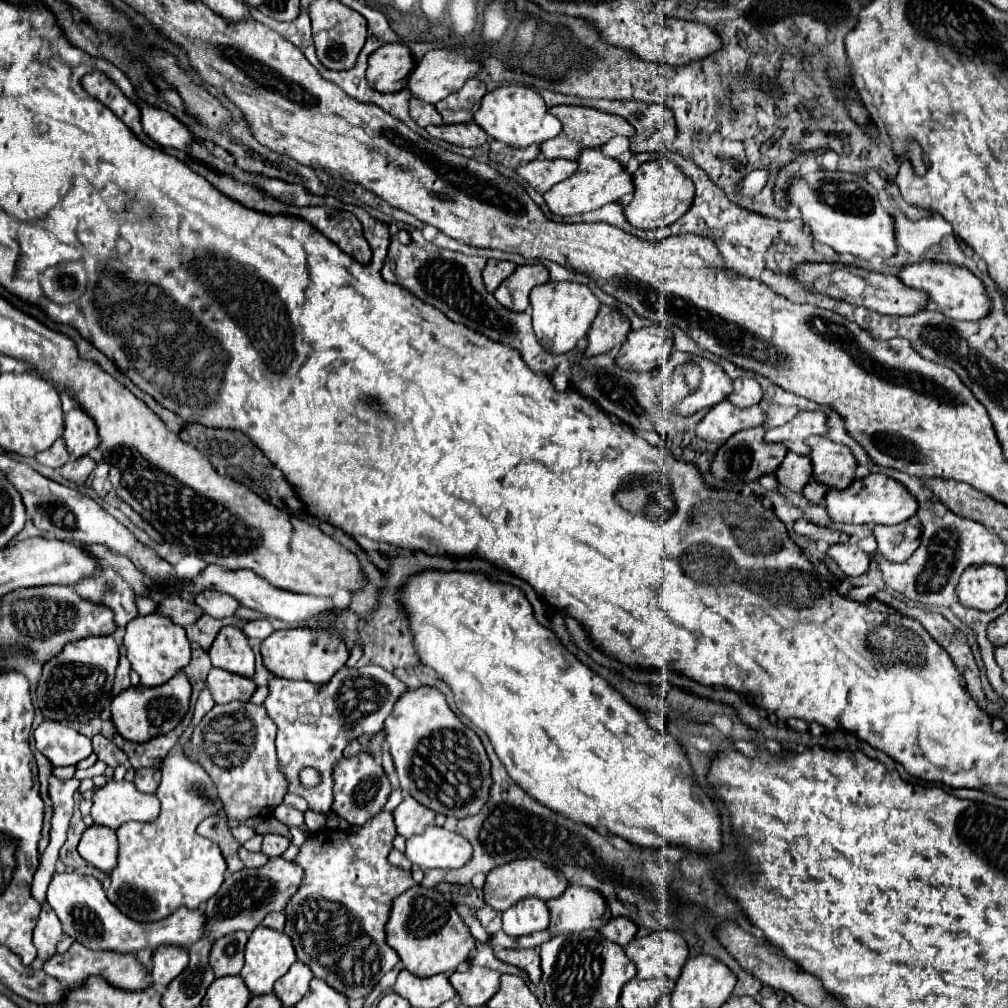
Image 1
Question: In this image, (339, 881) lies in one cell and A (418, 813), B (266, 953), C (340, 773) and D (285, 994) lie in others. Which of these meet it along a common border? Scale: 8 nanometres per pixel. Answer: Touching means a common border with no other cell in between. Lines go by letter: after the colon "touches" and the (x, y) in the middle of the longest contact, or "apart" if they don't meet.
A: touches (394, 823)
B: touches (292, 945)
C: touches (370, 818)
D: touches (308, 966)

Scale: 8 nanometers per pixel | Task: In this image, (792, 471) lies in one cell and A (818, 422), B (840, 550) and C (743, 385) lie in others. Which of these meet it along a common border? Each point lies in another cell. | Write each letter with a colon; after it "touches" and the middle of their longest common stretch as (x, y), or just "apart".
A: touches (798, 453)
B: apart
C: apart

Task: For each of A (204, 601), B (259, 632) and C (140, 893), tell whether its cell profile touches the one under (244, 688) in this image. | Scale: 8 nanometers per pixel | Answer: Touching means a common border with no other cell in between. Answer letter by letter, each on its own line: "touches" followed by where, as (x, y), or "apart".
A: apart
B: apart
C: touches (211, 694)

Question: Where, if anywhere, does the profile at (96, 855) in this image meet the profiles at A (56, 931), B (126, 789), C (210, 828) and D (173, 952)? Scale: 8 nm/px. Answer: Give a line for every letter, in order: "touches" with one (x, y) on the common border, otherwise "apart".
A: apart
B: touches (106, 826)
C: apart
D: apart

